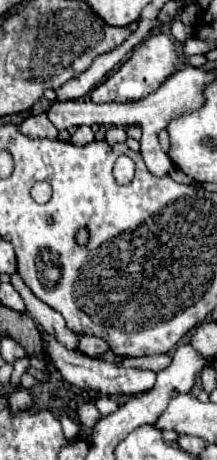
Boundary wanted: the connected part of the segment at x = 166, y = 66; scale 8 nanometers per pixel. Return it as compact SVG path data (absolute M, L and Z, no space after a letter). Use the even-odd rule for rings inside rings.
M152 32L152 36L144 38L132 52L130 60L124 62L116 72L112 72L102 84L98 84L90 98L94 102L134 102L140 100L144 96L148 96L150 92L158 90L160 84L170 78L182 62L182 52L176 44L176 40L172 36L166 36L162 32Z

